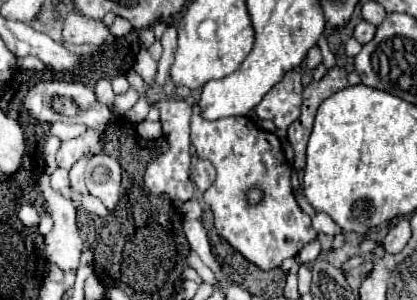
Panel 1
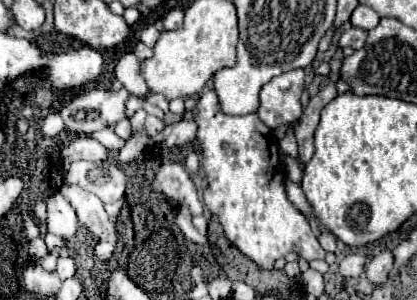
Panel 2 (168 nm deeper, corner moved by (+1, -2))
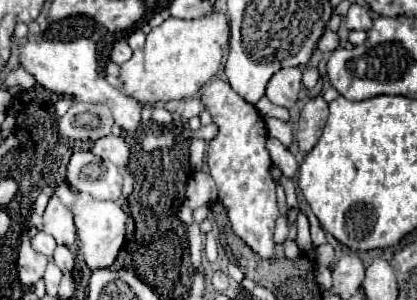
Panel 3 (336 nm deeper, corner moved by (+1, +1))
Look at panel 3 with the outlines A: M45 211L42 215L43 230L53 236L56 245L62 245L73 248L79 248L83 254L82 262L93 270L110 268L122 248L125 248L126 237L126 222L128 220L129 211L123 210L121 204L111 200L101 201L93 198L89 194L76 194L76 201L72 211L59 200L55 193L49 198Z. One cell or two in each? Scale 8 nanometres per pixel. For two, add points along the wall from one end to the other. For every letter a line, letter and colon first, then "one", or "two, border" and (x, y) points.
A: two, border (72, 211), (77, 238), (76, 246)

